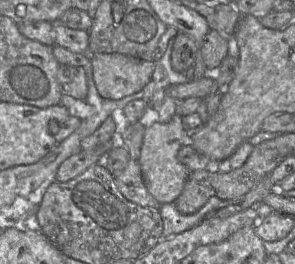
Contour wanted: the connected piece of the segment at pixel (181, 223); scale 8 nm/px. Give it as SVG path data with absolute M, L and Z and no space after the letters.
M213 196L207 203L194 213L181 213L175 206L175 202L163 203L159 207L159 212L163 221L163 236L172 237L187 230L192 229L203 222L202 217L216 207L222 199Z

